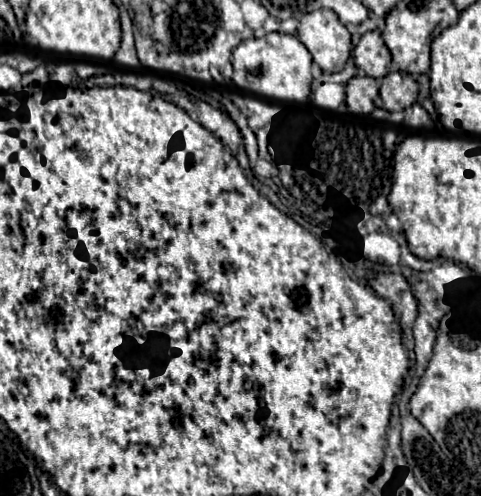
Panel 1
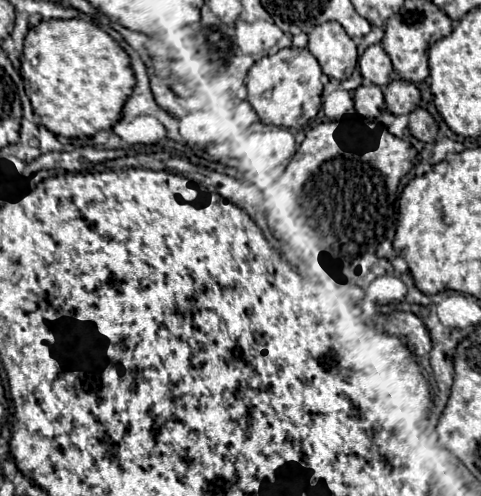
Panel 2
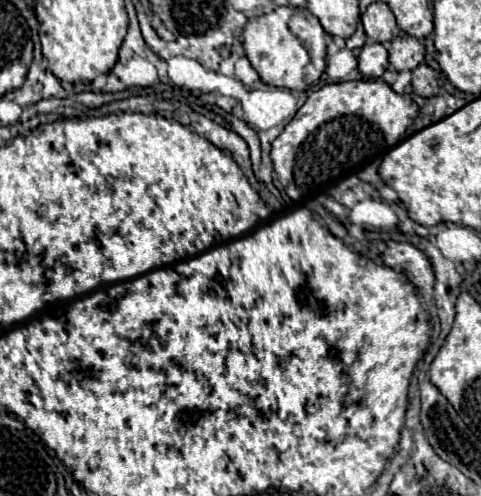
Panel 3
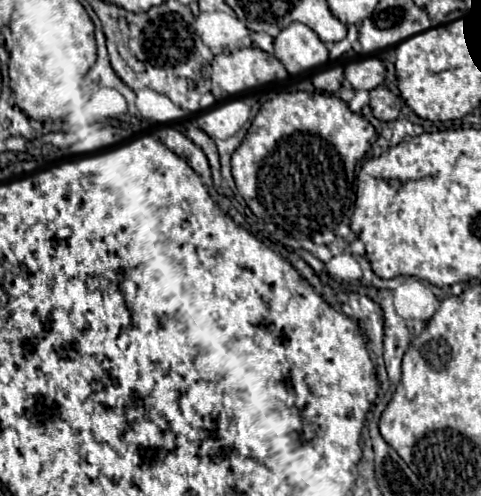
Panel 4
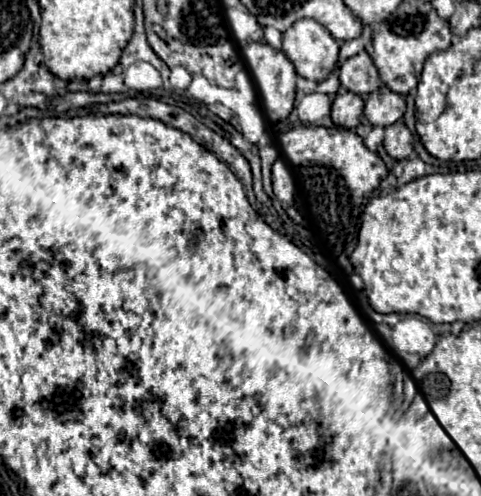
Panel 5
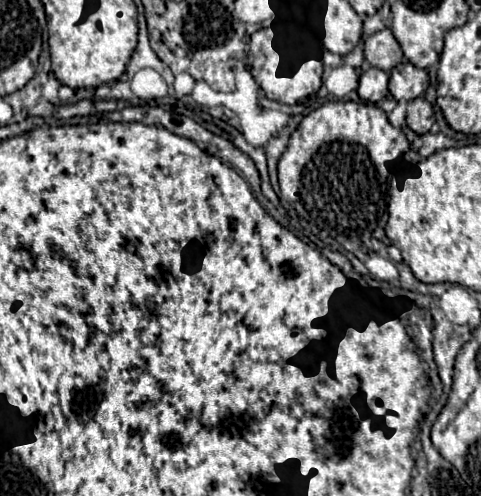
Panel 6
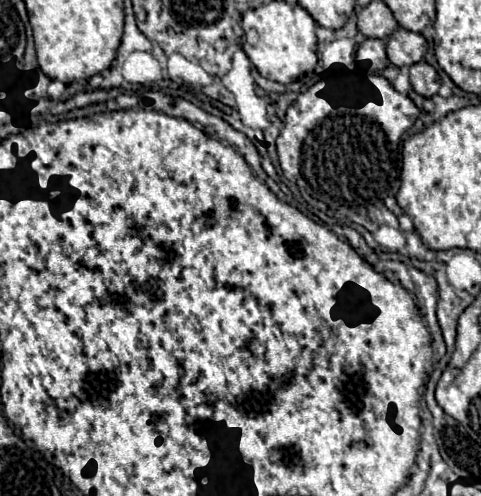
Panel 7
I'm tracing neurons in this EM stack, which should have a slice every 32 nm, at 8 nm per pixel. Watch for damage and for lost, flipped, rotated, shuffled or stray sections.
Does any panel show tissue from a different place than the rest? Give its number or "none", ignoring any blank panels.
none

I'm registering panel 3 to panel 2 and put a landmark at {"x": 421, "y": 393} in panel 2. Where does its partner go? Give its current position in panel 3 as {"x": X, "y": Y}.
{"x": 419, "y": 330}

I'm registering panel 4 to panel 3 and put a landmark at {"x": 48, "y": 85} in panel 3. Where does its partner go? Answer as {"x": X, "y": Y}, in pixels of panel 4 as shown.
{"x": 16, "y": 121}

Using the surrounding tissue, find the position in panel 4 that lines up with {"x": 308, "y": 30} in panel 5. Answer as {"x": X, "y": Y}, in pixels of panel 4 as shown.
{"x": 298, "y": 34}

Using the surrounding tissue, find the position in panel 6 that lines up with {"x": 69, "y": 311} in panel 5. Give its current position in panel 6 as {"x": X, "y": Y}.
{"x": 77, "y": 308}

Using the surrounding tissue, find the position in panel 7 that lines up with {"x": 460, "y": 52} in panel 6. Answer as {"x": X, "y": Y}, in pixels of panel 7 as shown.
{"x": 452, "y": 14}

